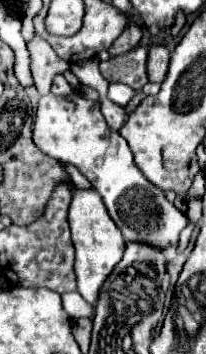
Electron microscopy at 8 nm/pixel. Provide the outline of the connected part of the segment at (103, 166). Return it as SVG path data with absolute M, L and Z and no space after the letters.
M71 92L65 98L53 94L41 96L35 114L33 142L47 156L81 170L101 194L109 216L119 226L125 240L145 240L165 250L177 246L179 232L187 226L187 216L175 204L165 200L165 192L153 188L153 184L141 176L125 138L107 126L99 102L87 100L79 92Z

